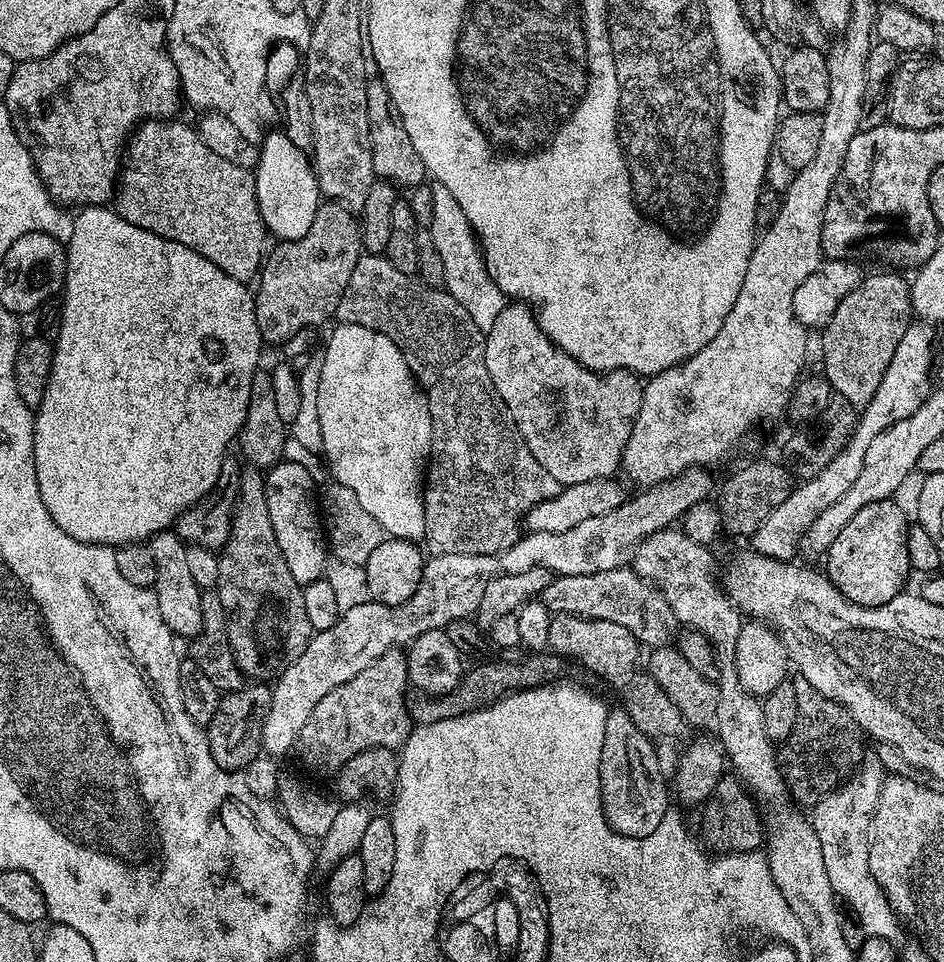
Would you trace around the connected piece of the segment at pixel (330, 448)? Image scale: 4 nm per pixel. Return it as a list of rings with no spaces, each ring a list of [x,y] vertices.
[[[353,324],[335,325],[336,329],[328,336],[328,345],[322,353],[322,378],[319,383],[318,398],[318,423],[322,425],[322,442],[324,443],[323,459],[328,459],[328,468],[332,471],[331,479],[335,483],[354,490],[354,498],[362,502],[362,510],[382,526],[382,530],[393,540],[423,541],[426,530],[426,510],[424,509],[424,489],[426,487],[426,465],[432,454],[432,415],[428,398],[420,382],[410,370],[402,350],[386,334],[378,330],[370,330],[366,326],[354,326]]]

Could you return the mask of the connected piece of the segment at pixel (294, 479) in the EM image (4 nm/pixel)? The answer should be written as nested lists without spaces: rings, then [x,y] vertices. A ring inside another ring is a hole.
[[[285,458],[279,464],[267,469],[264,477],[266,506],[270,506],[270,522],[274,526],[274,538],[278,538],[278,550],[286,558],[294,582],[301,586],[321,579],[330,559],[330,549],[326,543],[326,532],[318,515],[318,488],[304,464],[295,464]]]

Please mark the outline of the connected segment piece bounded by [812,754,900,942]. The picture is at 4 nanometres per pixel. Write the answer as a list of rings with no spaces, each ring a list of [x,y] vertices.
[[[874,754],[865,755],[861,764],[853,771],[852,775],[828,796],[817,801],[813,811],[816,819],[812,821],[814,830],[818,834],[818,842],[822,842],[822,862],[826,862],[826,878],[830,878],[830,886],[833,893],[841,901],[848,900],[851,911],[854,913],[860,925],[864,927],[865,936],[877,936],[887,940],[899,941],[900,928],[898,917],[893,912],[888,902],[887,894],[874,882],[874,874],[870,872],[870,837],[872,835],[872,816],[878,806],[878,794],[882,794],[882,786],[886,779],[886,773],[882,762]]]

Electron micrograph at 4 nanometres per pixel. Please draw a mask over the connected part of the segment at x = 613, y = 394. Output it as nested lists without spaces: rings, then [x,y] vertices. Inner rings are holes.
[[[524,302],[505,303],[503,310],[498,314],[498,318],[494,318],[494,322],[484,338],[484,361],[486,362],[486,370],[490,374],[490,382],[494,382],[494,390],[498,390],[506,410],[511,414],[512,421],[516,423],[517,430],[522,434],[530,454],[534,454],[534,458],[538,458],[538,466],[542,466],[542,470],[546,470],[546,474],[550,474],[550,478],[554,478],[561,486],[565,486],[590,482],[591,480],[607,480],[617,475],[615,472],[618,472],[620,459],[624,457],[626,442],[630,438],[630,430],[634,426],[634,418],[638,418],[638,410],[642,406],[644,384],[641,377],[634,372],[627,372],[624,368],[615,368],[612,372],[601,374],[582,366],[573,356],[558,348],[555,342],[540,329],[540,324],[536,320],[536,312]]]

